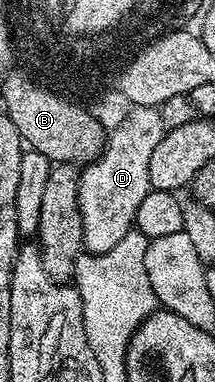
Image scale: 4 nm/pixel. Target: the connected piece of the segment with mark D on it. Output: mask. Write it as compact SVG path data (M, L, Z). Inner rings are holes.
M133 106L124 121L109 132L103 152L81 170L79 214L82 215L84 249L94 254L110 251L134 227L138 206L152 188L149 183L150 158L165 135L159 110L155 106Z

